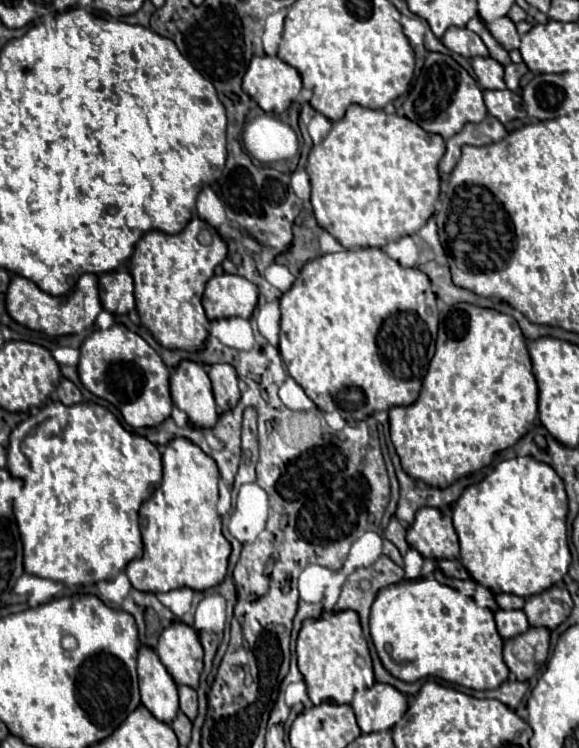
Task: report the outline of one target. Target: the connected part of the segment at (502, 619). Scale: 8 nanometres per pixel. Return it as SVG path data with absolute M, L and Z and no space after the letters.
M497 610L495 622L497 622L497 630L501 638L505 640L529 630L529 620L523 610Z

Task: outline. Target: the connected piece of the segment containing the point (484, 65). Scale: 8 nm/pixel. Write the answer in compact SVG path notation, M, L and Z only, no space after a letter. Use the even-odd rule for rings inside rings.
M491 56L473 58L473 70L475 70L481 86L485 86L489 90L503 90L505 88L503 66L495 58L491 58Z

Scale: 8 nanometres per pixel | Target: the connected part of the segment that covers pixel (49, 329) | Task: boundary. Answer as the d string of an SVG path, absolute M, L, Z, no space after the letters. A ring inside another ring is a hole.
M13 274L13 280L7 290L7 310L11 318L31 330L45 332L49 336L65 336L65 334L79 334L95 324L97 314L103 310L99 300L99 286L95 274L83 274L77 286L65 296L45 294L35 282Z

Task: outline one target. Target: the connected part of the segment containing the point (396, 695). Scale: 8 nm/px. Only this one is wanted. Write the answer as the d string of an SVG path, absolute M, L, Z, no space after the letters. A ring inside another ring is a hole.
M375 682L371 688L359 690L351 702L361 732L391 730L407 710L407 698L391 684Z

